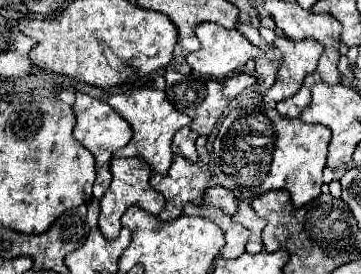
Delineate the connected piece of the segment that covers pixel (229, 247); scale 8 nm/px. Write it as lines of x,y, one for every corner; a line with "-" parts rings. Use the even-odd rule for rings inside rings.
186,204
184,206
184,214
188,214
188,216
204,216
204,218
216,222
222,228
222,232
224,232
224,236
228,240
228,244
222,250
222,256
226,256
226,258
238,258
244,252
244,246
248,242
248,230
242,228
240,224
232,222
232,218
226,216
220,208
208,206
208,204
202,204
202,206

